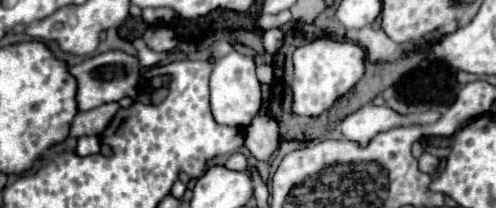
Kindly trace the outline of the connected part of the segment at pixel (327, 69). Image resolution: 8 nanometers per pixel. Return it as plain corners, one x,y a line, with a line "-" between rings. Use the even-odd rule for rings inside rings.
331,37
315,39
293,53
293,111
299,115
319,115
329,109
341,95
345,95
363,75
365,53
351,41
339,43

